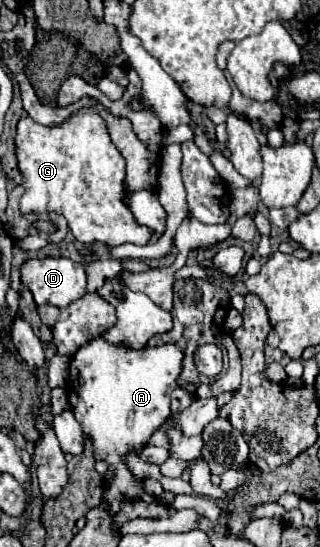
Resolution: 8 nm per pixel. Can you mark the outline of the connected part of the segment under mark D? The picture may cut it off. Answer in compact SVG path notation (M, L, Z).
M64 257L28 259L22 265L22 285L32 291L38 305L62 309L86 293L86 271Z

